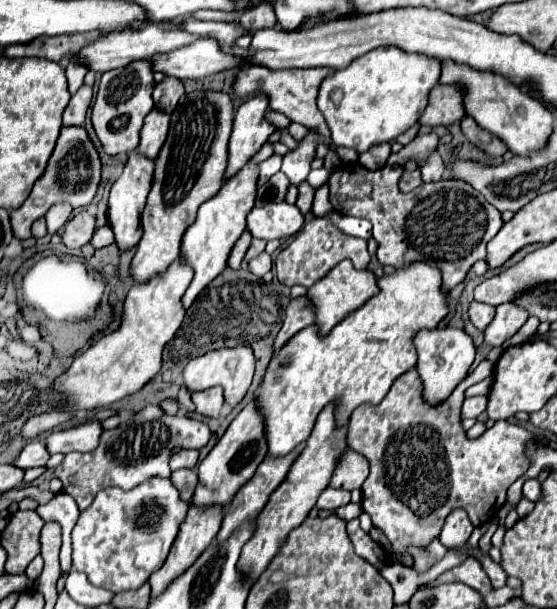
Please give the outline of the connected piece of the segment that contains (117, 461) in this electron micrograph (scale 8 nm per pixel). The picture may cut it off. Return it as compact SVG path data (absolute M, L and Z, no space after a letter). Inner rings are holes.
M147 405L141 411L137 411L129 421L121 423L115 429L103 431L97 449L93 449L91 453L69 453L65 455L61 467L59 467L59 479L63 483L63 493L69 493L75 501L79 511L85 511L93 497L97 495L99 489L107 489L107 487L119 487L119 489L131 489L137 487L137 483L143 483L153 476L170 477L171 469L169 466L169 457L179 451L179 449L201 449L207 441L211 439L211 431L205 423L189 419L185 415L167 415L161 407L155 405Z

